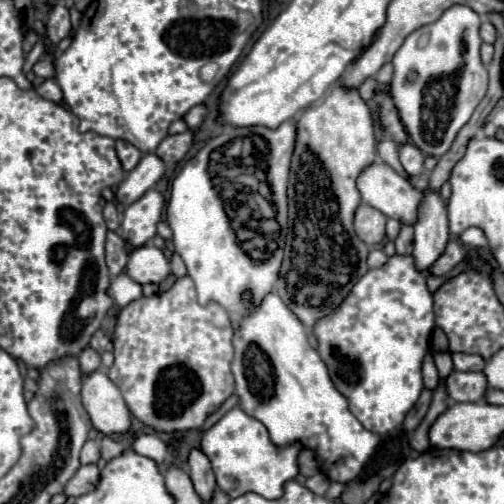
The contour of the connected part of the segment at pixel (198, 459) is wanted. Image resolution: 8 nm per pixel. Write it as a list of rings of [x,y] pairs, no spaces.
[[[193,450],[189,454],[189,476],[201,500],[211,502],[211,496],[215,494],[217,484],[215,484],[215,474],[211,470],[211,464],[201,450]]]

